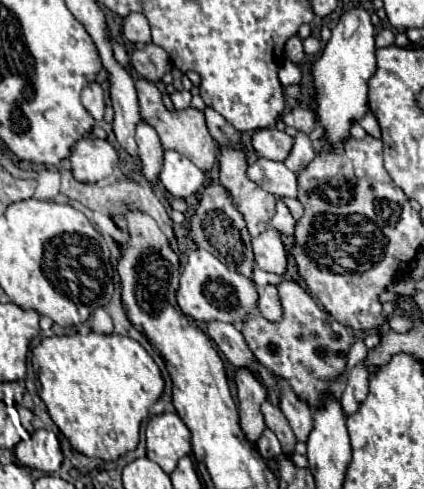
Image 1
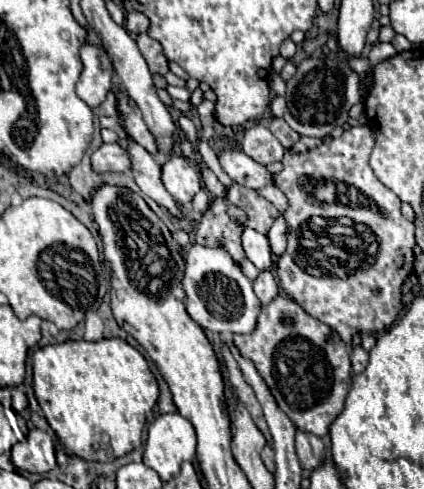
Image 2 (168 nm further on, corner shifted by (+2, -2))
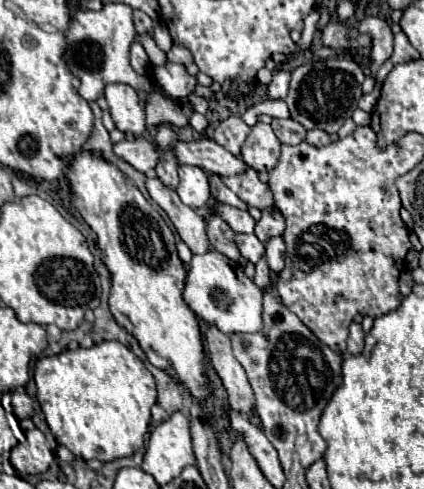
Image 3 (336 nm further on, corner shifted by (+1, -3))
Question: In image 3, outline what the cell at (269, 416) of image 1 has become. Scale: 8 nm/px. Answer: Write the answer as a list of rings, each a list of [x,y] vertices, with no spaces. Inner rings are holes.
[[[214,325],[208,327],[204,337],[208,345],[210,363],[216,369],[218,377],[222,379],[230,407],[244,411],[250,417],[250,383],[246,381],[246,371],[242,369],[242,365],[236,361],[232,353],[230,337],[220,329],[216,329]]]

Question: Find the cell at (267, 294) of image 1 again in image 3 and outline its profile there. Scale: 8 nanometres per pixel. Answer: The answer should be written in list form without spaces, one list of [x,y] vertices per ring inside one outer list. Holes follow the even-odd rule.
[[[260,259],[260,261],[256,263],[254,283],[256,283],[260,289],[264,289],[264,287],[268,287],[268,285],[270,285],[270,269],[268,269],[268,265],[266,265],[266,261],[264,261],[264,259]]]

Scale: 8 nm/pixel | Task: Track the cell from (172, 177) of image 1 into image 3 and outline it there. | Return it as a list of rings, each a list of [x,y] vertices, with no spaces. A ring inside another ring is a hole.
[[[180,165],[178,175],[180,175],[180,185],[176,193],[182,199],[182,203],[192,209],[204,207],[206,201],[210,199],[210,187],[208,187],[206,173],[200,167]]]

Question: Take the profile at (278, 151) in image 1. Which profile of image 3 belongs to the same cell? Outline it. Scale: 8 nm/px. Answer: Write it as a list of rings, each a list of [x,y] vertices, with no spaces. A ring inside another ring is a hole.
[[[256,123],[242,145],[242,159],[256,171],[270,171],[278,161],[280,145],[270,125]]]

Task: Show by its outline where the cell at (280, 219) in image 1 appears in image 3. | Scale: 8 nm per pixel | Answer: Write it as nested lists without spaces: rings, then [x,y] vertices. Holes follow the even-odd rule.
[[[272,237],[272,239],[266,243],[266,255],[264,255],[270,271],[280,273],[280,271],[284,269],[284,257],[286,257],[284,241],[282,241],[280,237]]]

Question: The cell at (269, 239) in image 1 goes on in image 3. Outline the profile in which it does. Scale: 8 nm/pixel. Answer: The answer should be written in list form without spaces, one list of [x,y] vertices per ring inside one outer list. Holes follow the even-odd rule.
[[[238,233],[238,235],[236,235],[236,245],[238,245],[242,257],[246,257],[246,259],[252,261],[252,263],[256,263],[256,261],[264,255],[264,243],[262,243],[256,235]]]

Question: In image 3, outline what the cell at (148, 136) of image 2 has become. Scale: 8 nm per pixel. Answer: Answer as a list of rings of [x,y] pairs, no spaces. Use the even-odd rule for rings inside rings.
[[[114,83],[104,89],[104,97],[110,107],[110,115],[114,125],[124,131],[132,133],[134,137],[140,137],[146,133],[146,121],[144,121],[144,105],[138,99],[138,93],[124,83]]]

